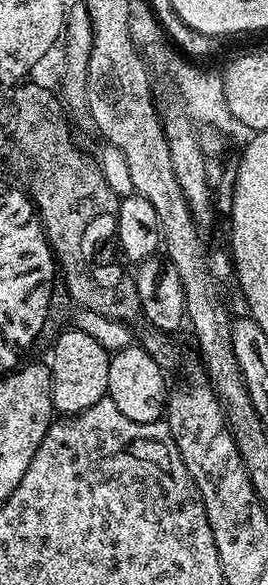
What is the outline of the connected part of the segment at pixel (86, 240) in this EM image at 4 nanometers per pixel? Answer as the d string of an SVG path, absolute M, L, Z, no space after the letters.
M37 88L23 90L19 94L17 146L19 146L21 156L27 158L27 162L31 162L34 166L35 190L33 194L39 200L36 211L72 301L78 307L93 310L102 317L109 317L110 320L124 320L131 324L135 322L135 319L138 321L142 317L142 308L134 279L125 278L122 266L117 263L119 251L116 228L121 198L111 190L100 163L94 157L92 159L85 154L75 144L69 122L57 96L53 90L41 92Z

